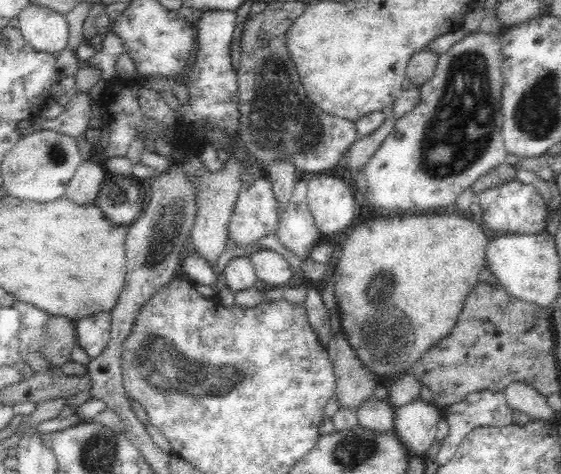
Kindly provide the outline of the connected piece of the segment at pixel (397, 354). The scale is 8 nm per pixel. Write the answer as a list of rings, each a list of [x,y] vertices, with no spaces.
[[[455,209],[444,212],[426,212],[419,214],[393,214],[392,218],[375,218],[375,220],[367,220],[361,226],[349,228],[346,231],[346,238],[341,245],[341,255],[337,260],[335,272],[333,271],[333,280],[335,281],[334,299],[336,309],[339,312],[341,330],[347,335],[347,340],[351,347],[354,348],[357,357],[363,365],[376,376],[397,378],[401,374],[410,372],[413,364],[423,358],[423,354],[427,354],[427,350],[435,347],[437,342],[441,342],[443,337],[451,332],[453,326],[457,322],[459,313],[465,304],[467,295],[479,280],[479,272],[485,264],[485,250],[490,239],[485,233],[484,226],[480,226],[477,222],[469,219],[469,213],[464,214],[457,212]]]

